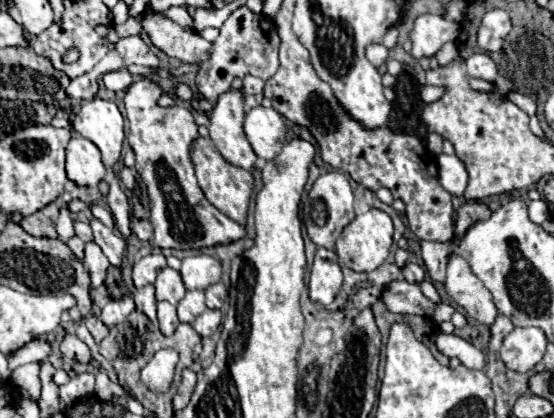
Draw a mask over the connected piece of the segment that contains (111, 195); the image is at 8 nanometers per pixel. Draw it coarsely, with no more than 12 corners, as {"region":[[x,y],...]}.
{"region":[[114,172],[110,184],[108,206],[124,240],[130,238],[130,208]]}

